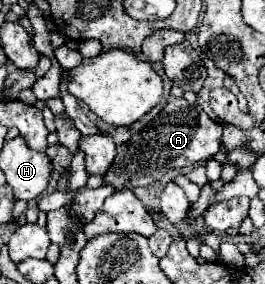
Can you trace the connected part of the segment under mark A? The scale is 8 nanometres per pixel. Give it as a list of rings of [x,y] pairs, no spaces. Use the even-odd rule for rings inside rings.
[[[170,97],[168,99],[168,105],[158,113],[158,117],[154,117],[148,123],[148,127],[144,127],[142,131],[138,131],[136,135],[132,135],[130,141],[118,145],[118,155],[112,161],[112,165],[108,167],[108,171],[104,173],[102,179],[104,179],[104,185],[112,185],[114,189],[136,189],[136,187],[144,187],[144,185],[150,185],[150,183],[162,179],[162,175],[166,175],[170,169],[194,165],[198,161],[206,161],[214,153],[218,153],[220,149],[222,149],[222,125],[216,123],[214,119],[210,119],[202,111],[202,107],[198,103],[190,105],[182,97]]]

